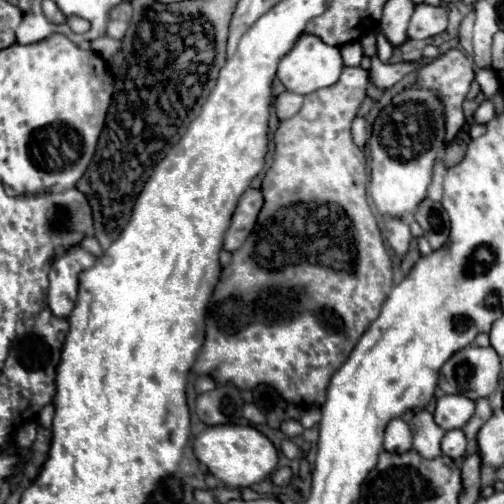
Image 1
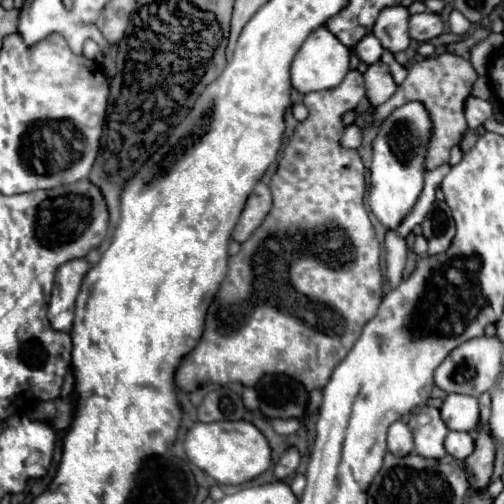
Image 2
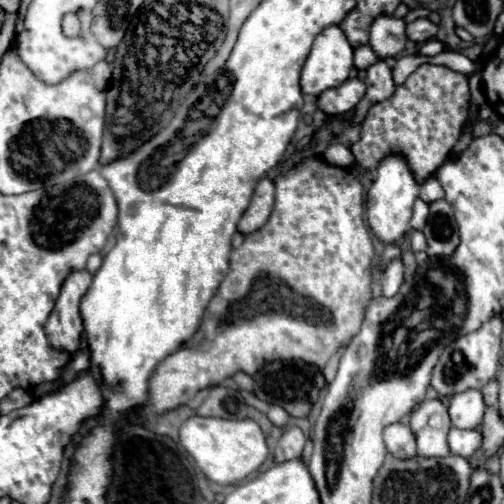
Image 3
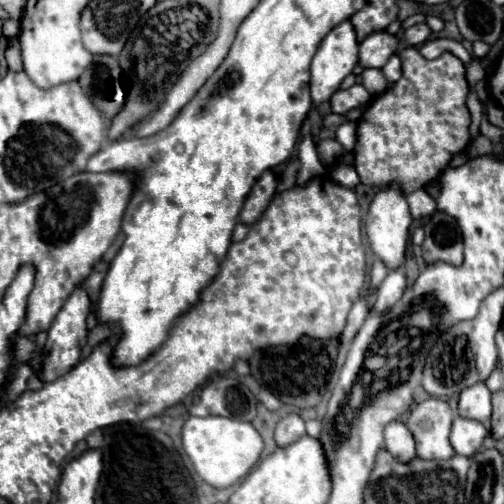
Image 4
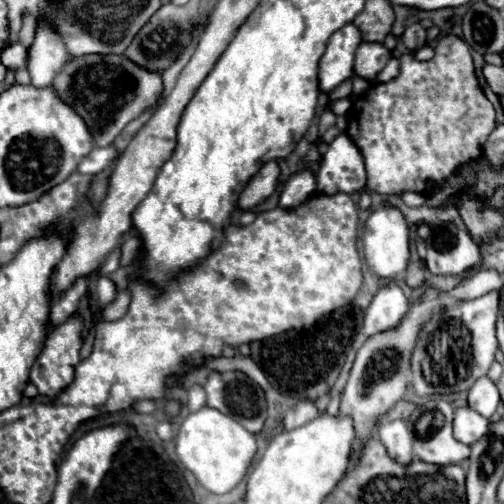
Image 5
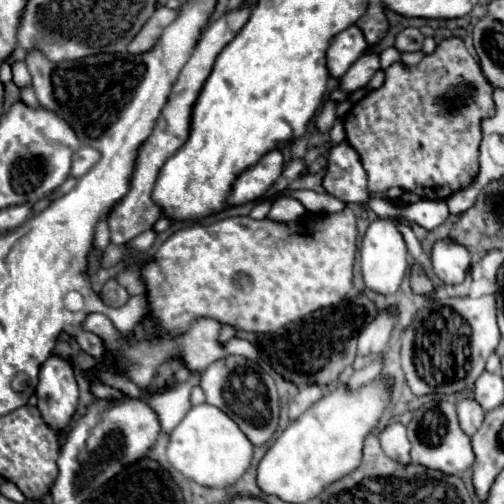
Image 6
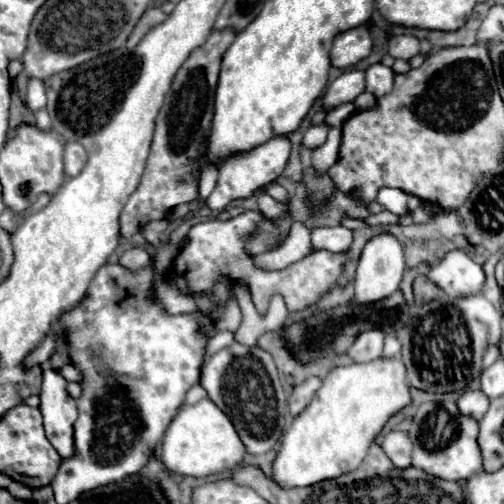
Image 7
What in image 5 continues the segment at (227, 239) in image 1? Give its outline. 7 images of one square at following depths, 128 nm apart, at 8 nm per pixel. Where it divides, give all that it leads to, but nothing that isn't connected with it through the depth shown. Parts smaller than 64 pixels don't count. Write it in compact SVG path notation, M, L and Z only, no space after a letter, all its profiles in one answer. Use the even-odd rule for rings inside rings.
M276 162L264 164L260 168L260 172L256 172L256 176L252 176L252 180L242 190L238 206L242 210L250 210L250 208L262 204L274 192L274 188L278 184L278 174L280 174L280 168Z

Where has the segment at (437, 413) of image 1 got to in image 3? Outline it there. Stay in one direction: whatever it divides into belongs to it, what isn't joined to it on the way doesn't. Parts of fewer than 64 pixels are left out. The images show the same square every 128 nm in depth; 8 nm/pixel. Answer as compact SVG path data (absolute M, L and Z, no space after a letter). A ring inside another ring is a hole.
M480 390L460 392L460 394L452 396L450 406L448 406L452 426L454 428L466 428L466 430L480 428L484 410L486 410L486 406L484 406Z

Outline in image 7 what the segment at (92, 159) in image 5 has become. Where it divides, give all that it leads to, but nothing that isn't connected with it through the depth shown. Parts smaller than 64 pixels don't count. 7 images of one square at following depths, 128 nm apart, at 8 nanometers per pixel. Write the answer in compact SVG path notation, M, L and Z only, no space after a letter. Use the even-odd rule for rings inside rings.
M68 142L64 152L64 172L66 176L76 176L88 162L88 152L78 142Z

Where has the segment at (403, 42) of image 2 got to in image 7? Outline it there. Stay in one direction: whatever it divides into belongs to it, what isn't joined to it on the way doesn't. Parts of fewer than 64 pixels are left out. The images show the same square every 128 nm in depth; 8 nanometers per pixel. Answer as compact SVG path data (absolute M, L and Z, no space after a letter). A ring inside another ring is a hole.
M348 70L342 72L326 90L324 94L324 108L330 110L344 102L354 102L358 94L364 92L364 72L362 70Z

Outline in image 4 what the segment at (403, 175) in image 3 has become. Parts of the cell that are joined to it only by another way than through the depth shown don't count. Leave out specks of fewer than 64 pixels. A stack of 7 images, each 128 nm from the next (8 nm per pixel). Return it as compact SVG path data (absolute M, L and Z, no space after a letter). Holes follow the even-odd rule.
M390 184L386 188L382 188L374 200L370 202L368 208L368 216L364 220L366 226L366 236L370 242L370 248L374 250L374 254L386 262L390 268L400 268L404 262L404 252L406 252L406 240L408 240L408 228L412 224L412 216L410 216L410 208L408 208L408 200L404 190L400 188L400 184Z

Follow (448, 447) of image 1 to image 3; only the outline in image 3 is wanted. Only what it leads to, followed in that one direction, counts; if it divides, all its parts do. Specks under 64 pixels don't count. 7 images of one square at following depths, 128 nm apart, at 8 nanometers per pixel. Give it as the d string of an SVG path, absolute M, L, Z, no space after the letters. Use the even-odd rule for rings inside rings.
M452 428L448 434L448 446L450 452L462 458L470 458L482 444L482 436L478 430L460 430Z

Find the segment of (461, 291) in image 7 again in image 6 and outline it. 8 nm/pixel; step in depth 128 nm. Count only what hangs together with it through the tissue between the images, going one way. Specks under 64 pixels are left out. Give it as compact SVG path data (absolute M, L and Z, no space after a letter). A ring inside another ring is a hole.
M444 236L434 242L432 248L432 266L436 276L444 284L458 284L464 280L466 272L470 270L472 258L468 248L452 240L450 236Z

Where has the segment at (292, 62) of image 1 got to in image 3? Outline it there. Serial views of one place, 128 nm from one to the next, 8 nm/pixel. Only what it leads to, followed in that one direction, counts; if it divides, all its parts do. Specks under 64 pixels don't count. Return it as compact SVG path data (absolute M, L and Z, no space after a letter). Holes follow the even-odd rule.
M338 26L324 28L302 66L300 88L304 94L318 96L328 88L340 86L352 68L352 46Z

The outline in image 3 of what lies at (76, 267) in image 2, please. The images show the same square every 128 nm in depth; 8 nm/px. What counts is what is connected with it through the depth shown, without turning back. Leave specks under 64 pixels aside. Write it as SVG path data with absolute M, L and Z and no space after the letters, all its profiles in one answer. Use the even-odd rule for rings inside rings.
M74 270L68 274L60 288L60 296L54 310L46 322L46 336L54 348L76 352L82 338L82 318L80 318L80 298L86 292L92 274L88 270Z

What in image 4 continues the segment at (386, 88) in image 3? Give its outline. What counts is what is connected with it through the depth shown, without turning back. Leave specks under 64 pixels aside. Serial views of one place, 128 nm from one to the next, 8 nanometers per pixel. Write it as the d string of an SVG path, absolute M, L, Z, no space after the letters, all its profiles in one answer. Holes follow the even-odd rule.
M366 68L362 72L362 86L372 94L372 96L380 96L386 90L386 76L382 74L380 68ZM347 121L346 124L342 124L335 133L335 138L347 152L354 150L357 141L356 131L357 122Z

